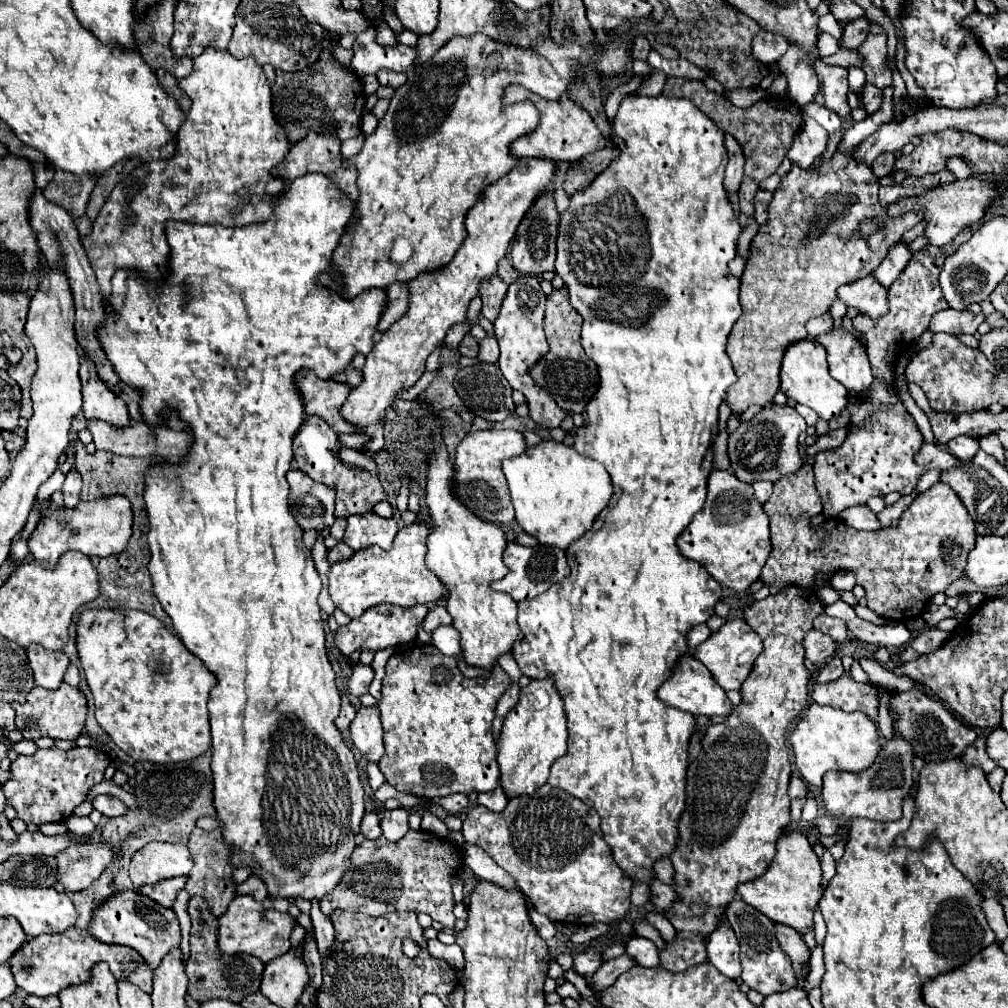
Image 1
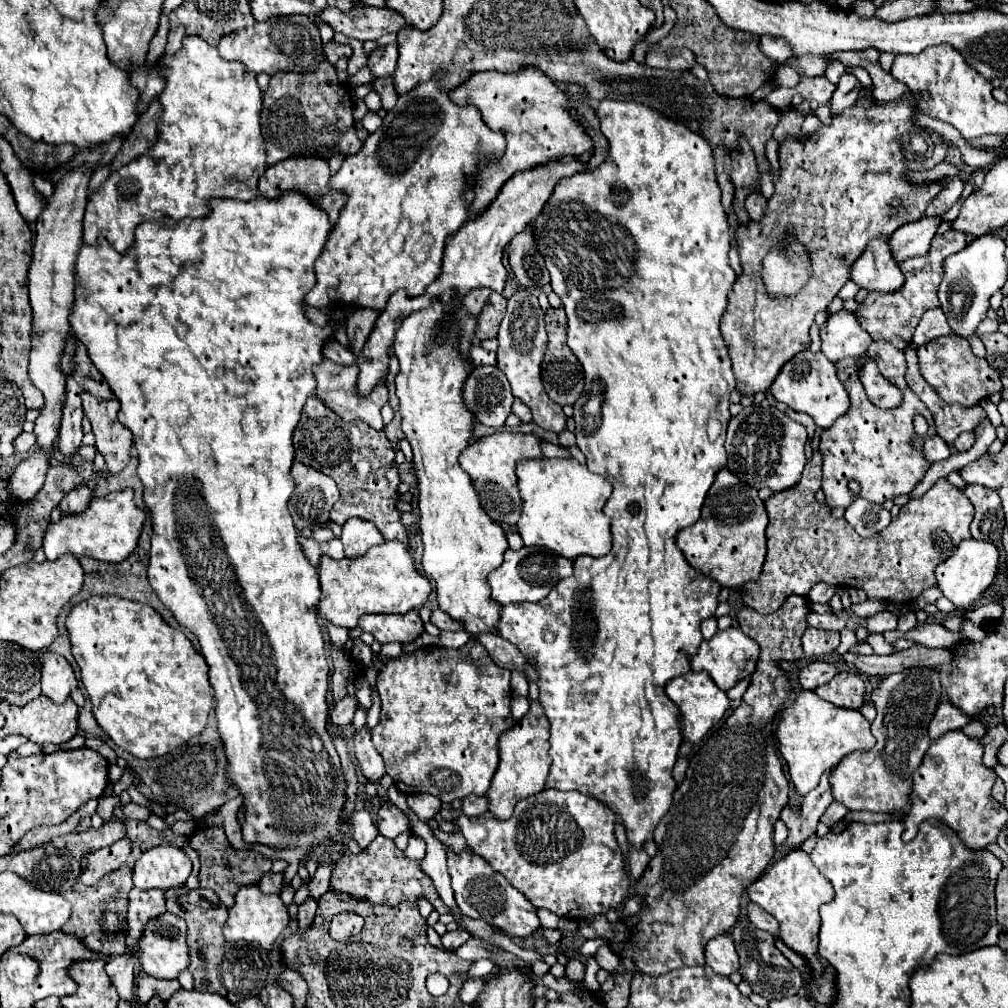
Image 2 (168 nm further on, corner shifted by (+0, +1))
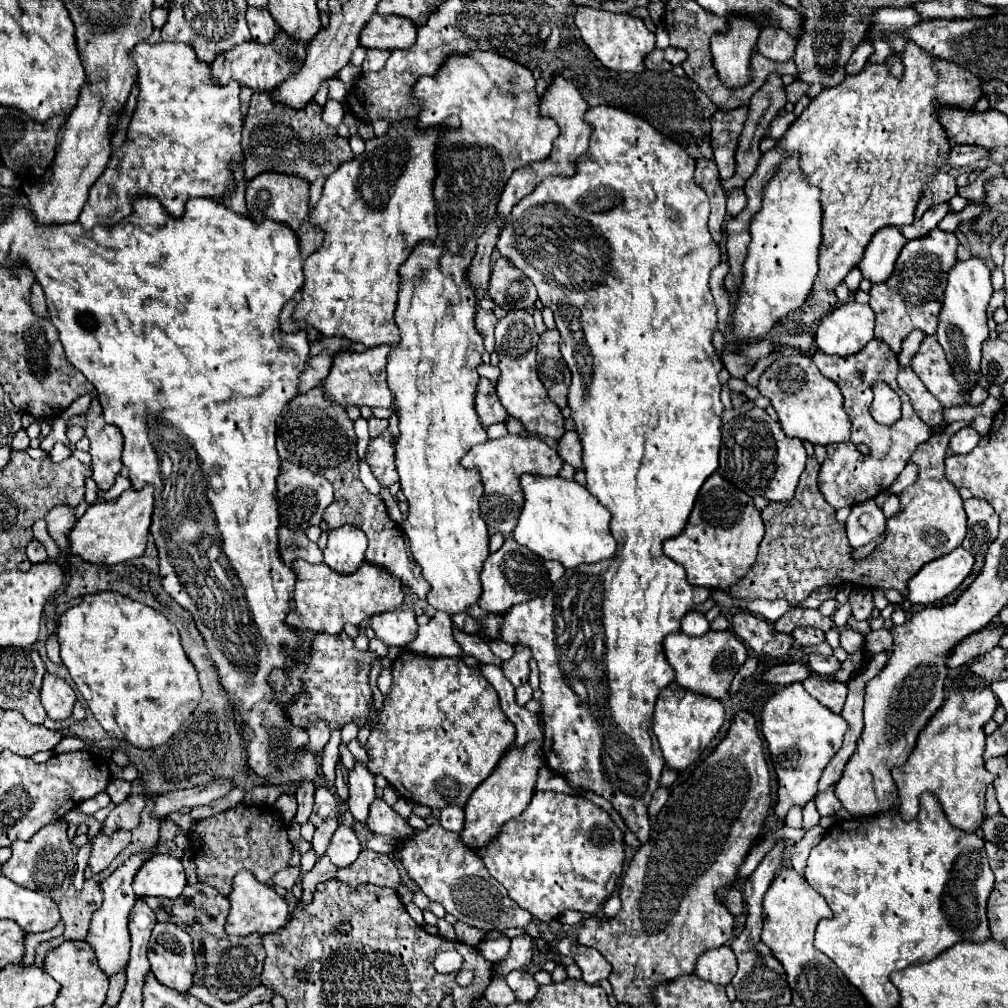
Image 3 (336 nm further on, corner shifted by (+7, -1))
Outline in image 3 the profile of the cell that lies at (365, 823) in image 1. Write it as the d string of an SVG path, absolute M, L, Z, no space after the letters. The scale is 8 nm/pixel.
M340 825L334 831L332 839L330 839L330 845L326 849L326 855L330 857L330 861L336 867L348 867L348 865L352 865L352 861L358 857L360 851L362 851L362 847L360 847L358 837L352 831L352 827Z

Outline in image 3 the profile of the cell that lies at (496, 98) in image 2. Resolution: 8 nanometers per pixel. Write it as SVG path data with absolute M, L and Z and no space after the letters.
M472 51L472 55L450 55L448 63L436 75L420 77L412 89L414 97L422 103L422 111L418 115L420 129L440 125L450 115L460 119L460 127L446 129L436 145L434 159L438 173L434 179L434 199L438 237L434 241L420 241L400 269L400 291L394 321L400 329L402 341L388 357L388 385L394 393L394 407L400 415L396 471L410 505L402 531L410 541L414 559L422 567L424 579L432 587L428 603L448 615L464 613L478 601L482 593L480 571L488 557L488 529L478 511L482 495L480 475L476 469L466 469L460 463L472 445L488 439L474 409L476 387L480 381L476 367L482 363L484 343L480 333L476 333L476 291L468 283L466 273L476 253L476 241L496 213L498 199L504 183L510 179L510 173L528 163L546 159L552 151L554 139L558 137L558 125L538 113L540 97L534 85L534 77L528 67L490 51Z

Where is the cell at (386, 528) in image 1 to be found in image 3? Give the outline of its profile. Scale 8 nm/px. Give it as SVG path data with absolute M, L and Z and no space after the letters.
M344 525L328 535L328 545L324 549L324 563L340 575L354 573L362 561L366 551L366 535L364 531Z

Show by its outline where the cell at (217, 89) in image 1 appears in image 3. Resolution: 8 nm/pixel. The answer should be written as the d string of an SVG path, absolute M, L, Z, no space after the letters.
M138 43L130 57L134 59L138 69L138 103L126 133L126 141L118 147L104 173L96 179L90 187L90 197L80 213L80 223L88 231L94 225L114 225L126 219L132 213L130 197L148 193L160 199L164 209L180 217L184 213L184 203L192 197L212 197L222 199L224 193L234 189L234 179L230 171L230 163L240 161L242 147L240 147L240 131L242 131L242 113L240 113L240 85L228 83L218 85L212 79L210 67L196 59L196 53L186 43Z

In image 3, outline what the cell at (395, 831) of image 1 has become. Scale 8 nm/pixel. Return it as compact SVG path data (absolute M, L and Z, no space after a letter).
M374 801L370 805L370 817L368 817L368 829L378 835L388 835L394 839L402 839L404 835L412 835L414 829L392 811L386 801Z

